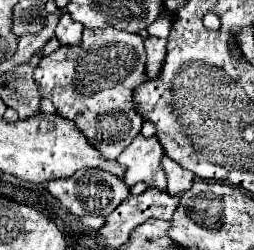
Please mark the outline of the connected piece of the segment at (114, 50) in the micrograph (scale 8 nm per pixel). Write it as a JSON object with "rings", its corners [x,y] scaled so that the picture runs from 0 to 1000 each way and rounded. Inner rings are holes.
{"rings":[[[331,112],[323,176],[236,184],[165,232],[134,280],[134,320],[165,392],[189,392],[236,464],[283,480],[409,632],[465,632],[567,488],[520,416],[520,360],[575,312],[567,224],[551,136],[457,112]]]}

